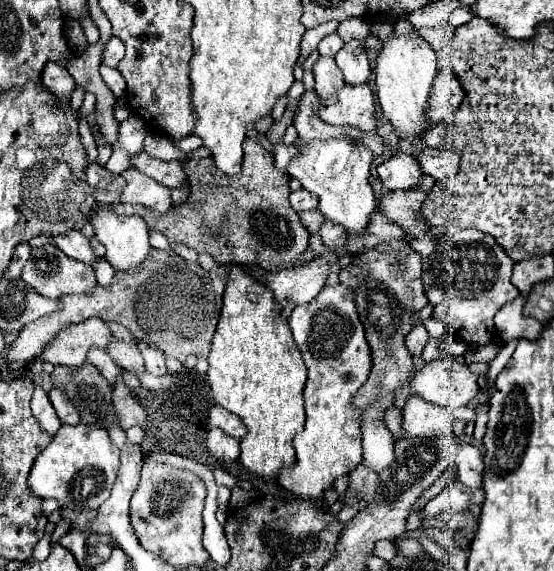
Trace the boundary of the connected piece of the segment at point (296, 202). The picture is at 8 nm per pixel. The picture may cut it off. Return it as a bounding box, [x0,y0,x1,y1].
[289,189,319,211]

